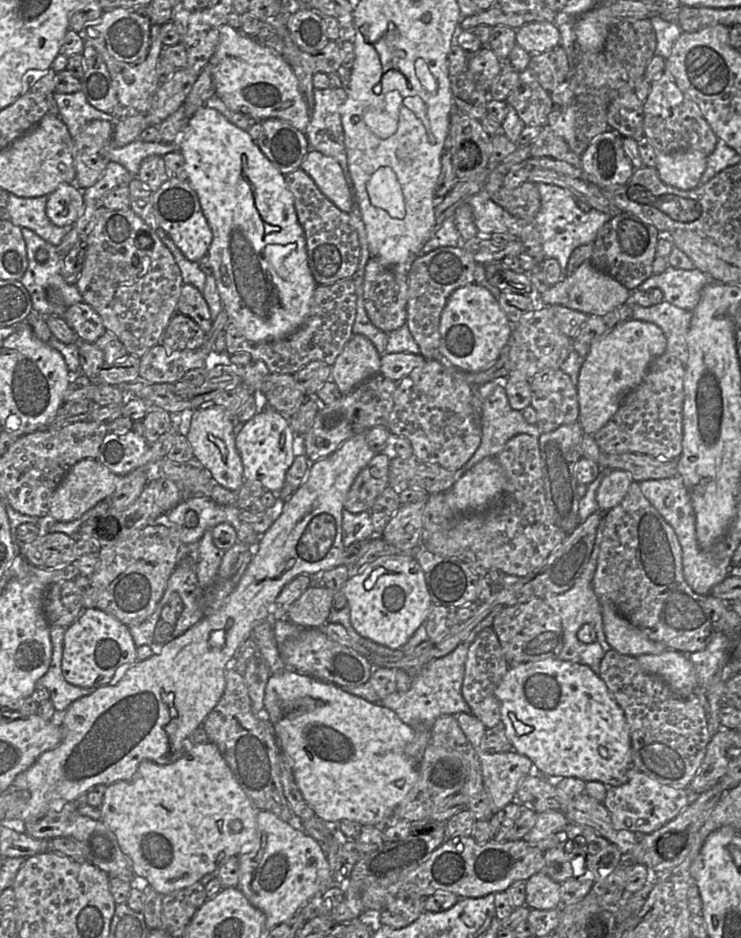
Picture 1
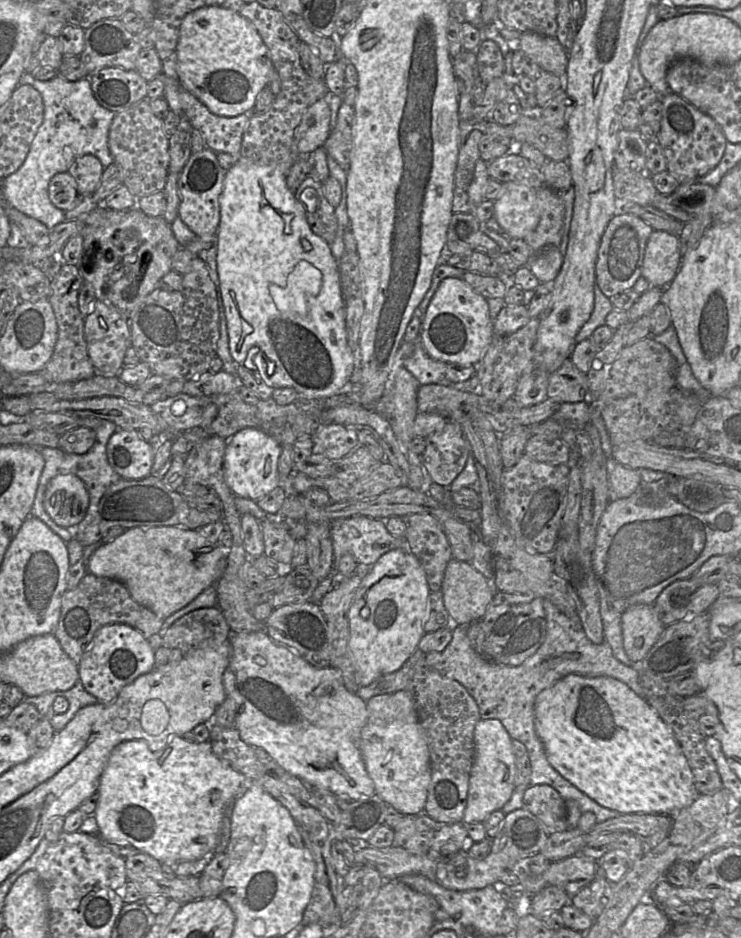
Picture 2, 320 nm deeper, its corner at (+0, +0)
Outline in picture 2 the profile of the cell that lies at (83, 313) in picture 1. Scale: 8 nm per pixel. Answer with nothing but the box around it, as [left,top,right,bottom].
[84,300,131,376]

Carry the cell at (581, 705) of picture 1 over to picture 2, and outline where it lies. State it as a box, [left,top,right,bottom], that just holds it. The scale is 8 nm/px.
[534,674,700,815]

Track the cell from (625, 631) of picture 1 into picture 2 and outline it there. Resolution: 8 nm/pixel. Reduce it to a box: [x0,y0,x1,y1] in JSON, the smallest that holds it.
[621,604,665,663]

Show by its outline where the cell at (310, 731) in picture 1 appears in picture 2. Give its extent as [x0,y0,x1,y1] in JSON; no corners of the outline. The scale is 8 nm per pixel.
[223,630,376,801]

